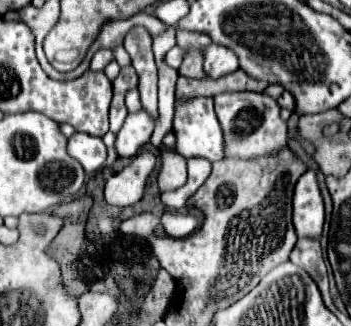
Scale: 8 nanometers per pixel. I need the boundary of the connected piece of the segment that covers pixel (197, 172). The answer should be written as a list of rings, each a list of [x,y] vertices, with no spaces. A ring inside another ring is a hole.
[[[193,158],[193,160],[187,160],[187,168],[189,168],[189,178],[187,178],[187,184],[183,186],[183,194],[191,196],[211,174],[211,162],[203,158],[201,160]]]

